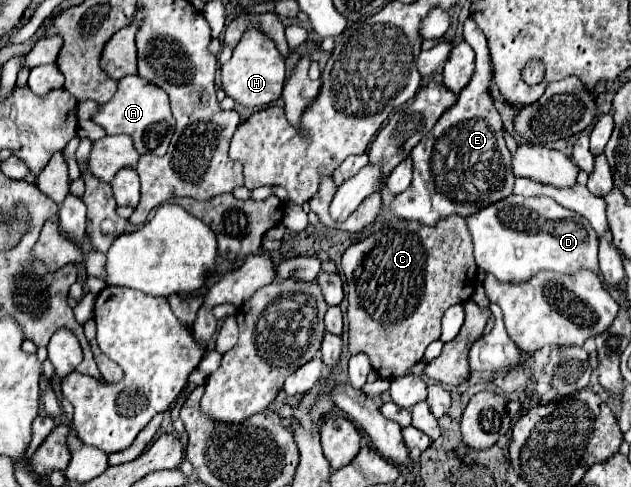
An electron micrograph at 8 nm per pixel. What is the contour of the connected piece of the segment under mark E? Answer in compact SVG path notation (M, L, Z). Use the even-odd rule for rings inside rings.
M472 18L464 22L464 40L476 52L476 72L464 92L460 92L456 106L452 106L450 112L444 112L436 126L412 150L412 184L390 202L390 212L396 218L436 224L444 216L468 216L512 194L514 176L510 168L510 152L502 136L502 120L496 116L492 96L488 92L492 80L488 44Z

